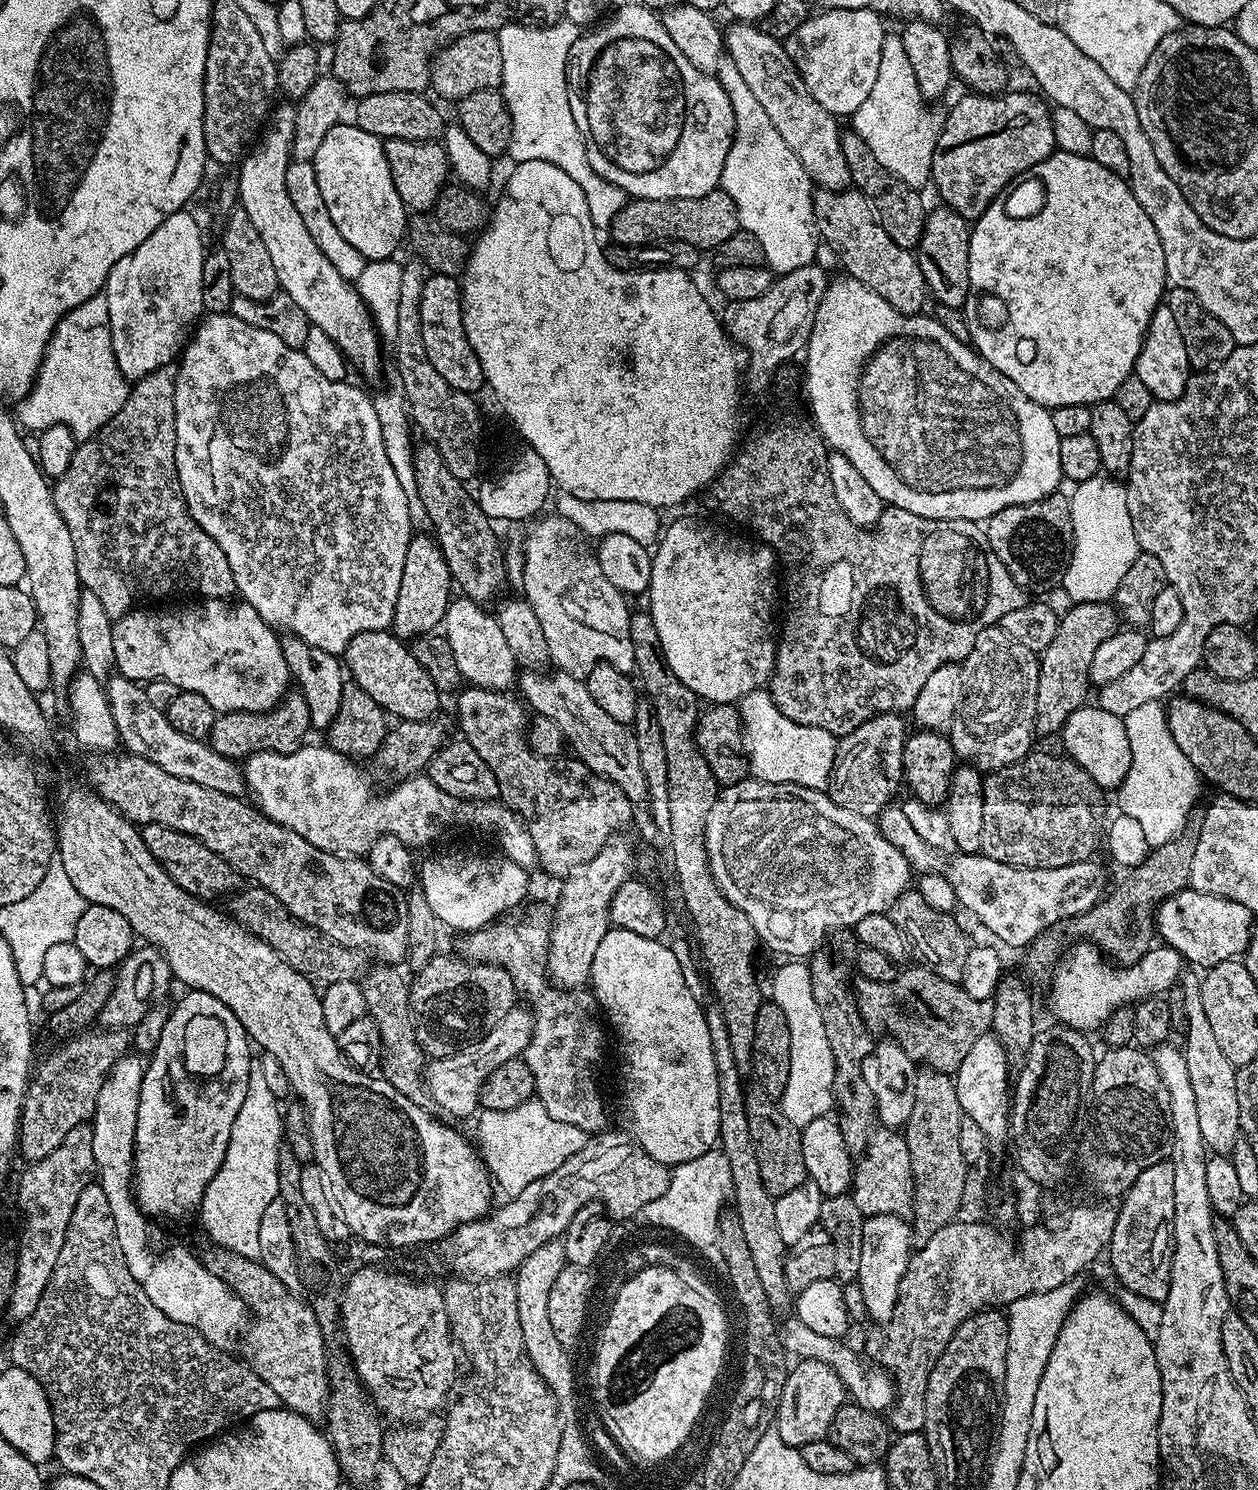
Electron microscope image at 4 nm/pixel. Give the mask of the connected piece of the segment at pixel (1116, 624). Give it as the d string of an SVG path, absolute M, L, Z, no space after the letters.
M1099 600L1085 604L1072 604L1069 612L1059 617L1059 628L1054 640L1044 652L1039 653L1038 690L1036 691L1035 735L1052 736L1063 729L1066 718L1074 710L1085 707L1090 689L1090 662L1098 646L1118 631L1122 620L1111 603Z

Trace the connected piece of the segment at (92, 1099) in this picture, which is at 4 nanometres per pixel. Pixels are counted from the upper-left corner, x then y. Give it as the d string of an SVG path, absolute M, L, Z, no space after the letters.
M85 1030L79 1035L73 1036L71 1039L65 1039L40 1065L37 1063L34 1068L34 1075L31 1077L30 1083L24 1094L24 1106L20 1110L20 1134L18 1137L18 1152L22 1157L25 1156L25 1161L31 1162L33 1160L41 1160L46 1158L46 1154L50 1154L50 1150L58 1150L58 1146L66 1138L66 1134L70 1134L70 1130L74 1130L80 1124L88 1124L92 1119L92 1115L96 1112L96 1103L98 1102L98 1092L102 1090L105 1080L108 1079L108 1071L113 1068L116 1061L121 1056L125 1055L130 1048L130 1036L127 1031L124 1030L99 1030L100 1032L94 1032L95 1030Z

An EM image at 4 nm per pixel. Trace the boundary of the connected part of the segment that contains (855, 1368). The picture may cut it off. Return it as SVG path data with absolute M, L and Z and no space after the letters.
M789 1318L784 1326L782 1324L782 1331L779 1335L784 1351L789 1357L826 1362L826 1366L830 1366L834 1370L834 1374L838 1374L838 1378L842 1378L845 1393L855 1403L861 1404L866 1410L881 1414L887 1413L892 1407L893 1401L896 1399L896 1385L893 1383L893 1377L875 1363L860 1356L859 1360L855 1350L850 1345L844 1344L848 1342L843 1339L826 1338L826 1334L818 1334L814 1330L810 1330L810 1326L806 1326L801 1320L795 1318Z

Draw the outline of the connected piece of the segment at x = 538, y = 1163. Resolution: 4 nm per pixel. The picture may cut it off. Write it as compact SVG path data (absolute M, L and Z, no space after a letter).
M535 1098L522 1102L522 1106L514 1106L514 1110L481 1111L476 1122L479 1155L495 1187L499 1191L501 1188L508 1198L522 1194L530 1182L558 1170L558 1166L562 1166L566 1158L578 1154L590 1138L589 1133L578 1130L578 1126L550 1118L546 1106Z

